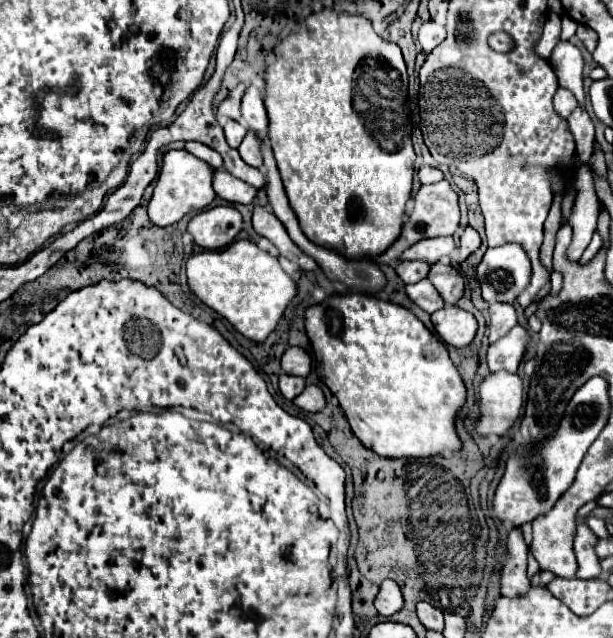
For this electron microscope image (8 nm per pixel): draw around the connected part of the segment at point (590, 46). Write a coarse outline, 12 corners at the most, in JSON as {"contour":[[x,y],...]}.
{"contour":[[587,25],[577,27],[577,37],[593,53],[597,45],[597,33]]}

